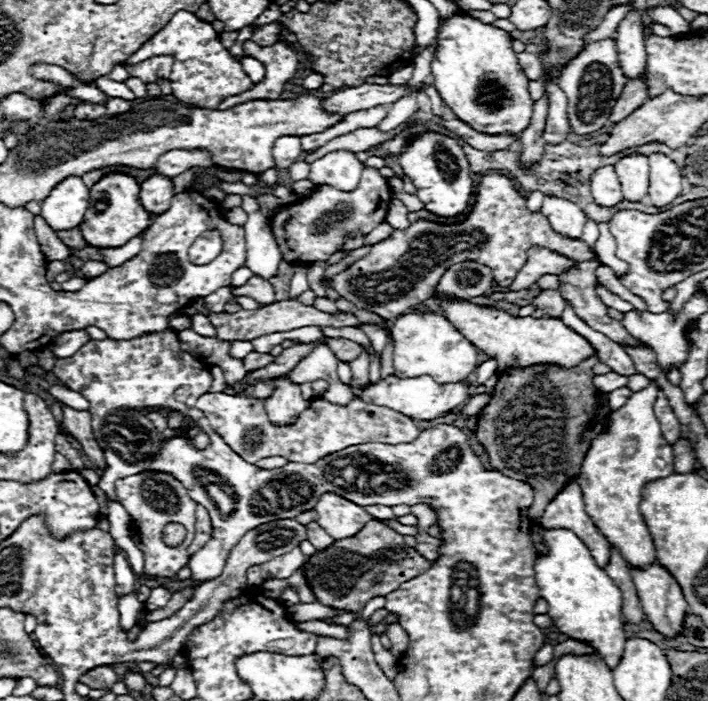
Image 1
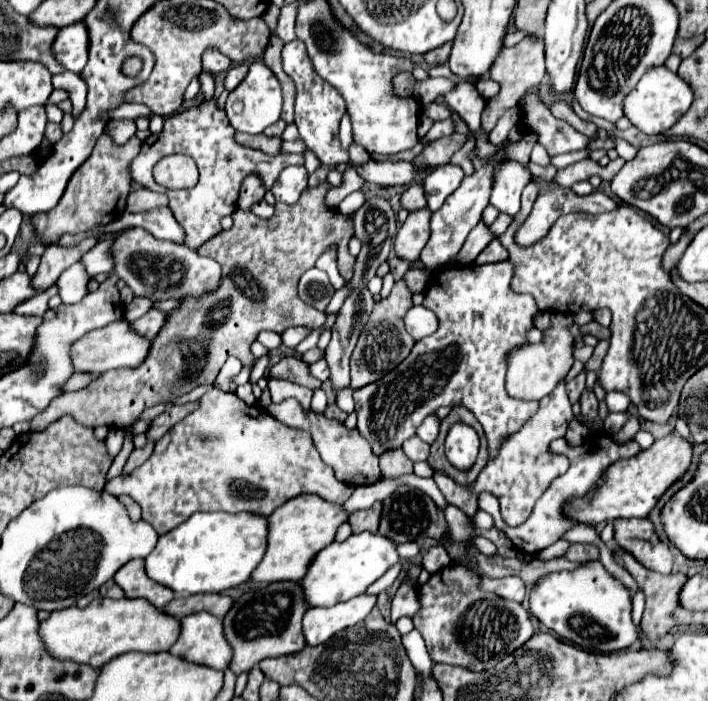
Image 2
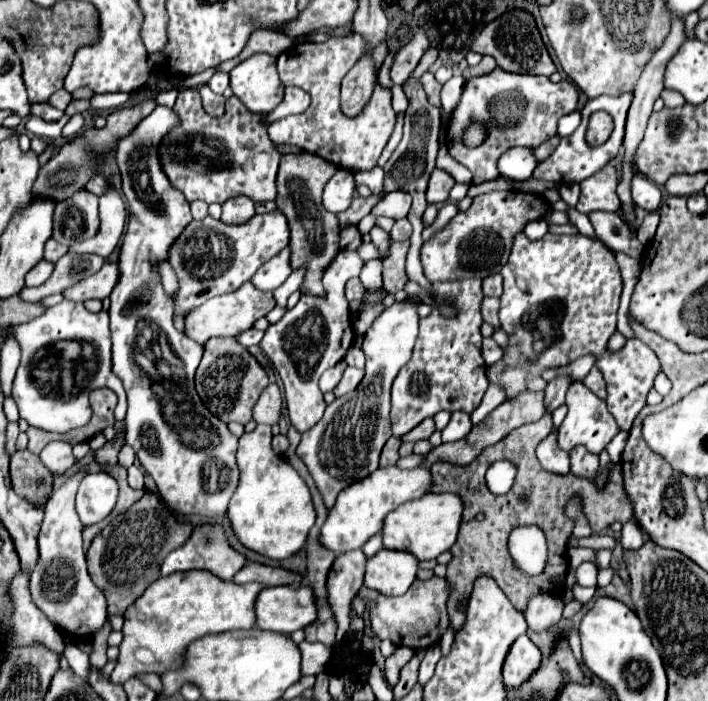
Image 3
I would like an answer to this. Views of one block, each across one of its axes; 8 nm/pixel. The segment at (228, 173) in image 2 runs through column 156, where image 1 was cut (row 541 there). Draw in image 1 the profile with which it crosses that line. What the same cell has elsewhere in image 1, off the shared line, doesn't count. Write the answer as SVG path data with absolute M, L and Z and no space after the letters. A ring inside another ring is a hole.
M140 472L134 476L126 476L116 480L114 484L116 496L120 504L126 508L130 516L130 536L136 542L136 546L146 554L144 574L156 576L156 578L172 578L180 568L184 568L190 560L188 546L194 540L194 510L196 502L188 496L188 490L166 472ZM168 522L178 522L186 528L186 540L178 548L168 548L160 540L160 528L164 528Z

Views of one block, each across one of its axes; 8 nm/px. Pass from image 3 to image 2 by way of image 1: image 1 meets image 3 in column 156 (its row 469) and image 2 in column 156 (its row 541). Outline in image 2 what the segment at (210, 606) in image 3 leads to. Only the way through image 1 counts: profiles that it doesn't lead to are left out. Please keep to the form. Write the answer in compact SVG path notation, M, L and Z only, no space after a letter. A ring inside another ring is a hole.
M96 598L86 608L72 606L52 612L42 620L40 636L52 656L100 668L124 652L168 650L176 642L176 636L180 636L180 620L176 620L176 616L164 616L162 610L152 608L148 600Z

